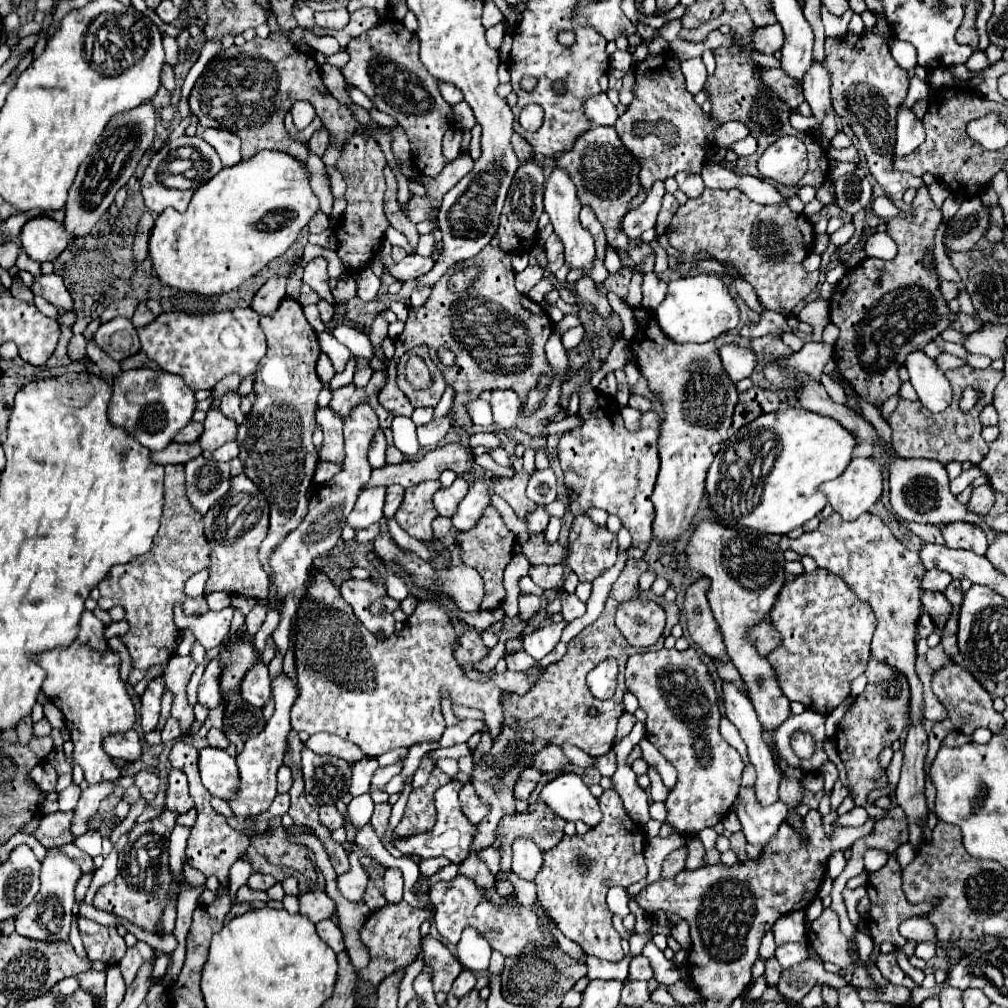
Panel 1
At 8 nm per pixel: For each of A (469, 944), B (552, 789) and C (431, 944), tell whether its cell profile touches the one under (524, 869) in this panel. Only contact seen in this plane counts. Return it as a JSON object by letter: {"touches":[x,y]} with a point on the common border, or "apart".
{"A":"apart","B":"apart","C":"apart"}

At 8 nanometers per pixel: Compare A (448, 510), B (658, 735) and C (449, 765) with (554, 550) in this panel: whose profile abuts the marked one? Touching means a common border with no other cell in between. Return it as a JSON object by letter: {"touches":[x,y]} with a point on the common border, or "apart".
{"A":"apart","B":"apart","C":"apart"}

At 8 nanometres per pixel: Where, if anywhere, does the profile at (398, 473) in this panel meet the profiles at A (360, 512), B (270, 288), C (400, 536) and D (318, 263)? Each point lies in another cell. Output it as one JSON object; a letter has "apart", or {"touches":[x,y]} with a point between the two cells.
{"A":{"touches":[373,487]},"B":"apart","C":"apart","D":"apart"}

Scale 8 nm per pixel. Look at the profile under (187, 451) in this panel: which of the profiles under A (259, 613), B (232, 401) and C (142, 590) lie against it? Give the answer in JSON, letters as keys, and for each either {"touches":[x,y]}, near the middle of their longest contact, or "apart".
{"A":"apart","B":"apart","C":{"touches":[174,463]}}

